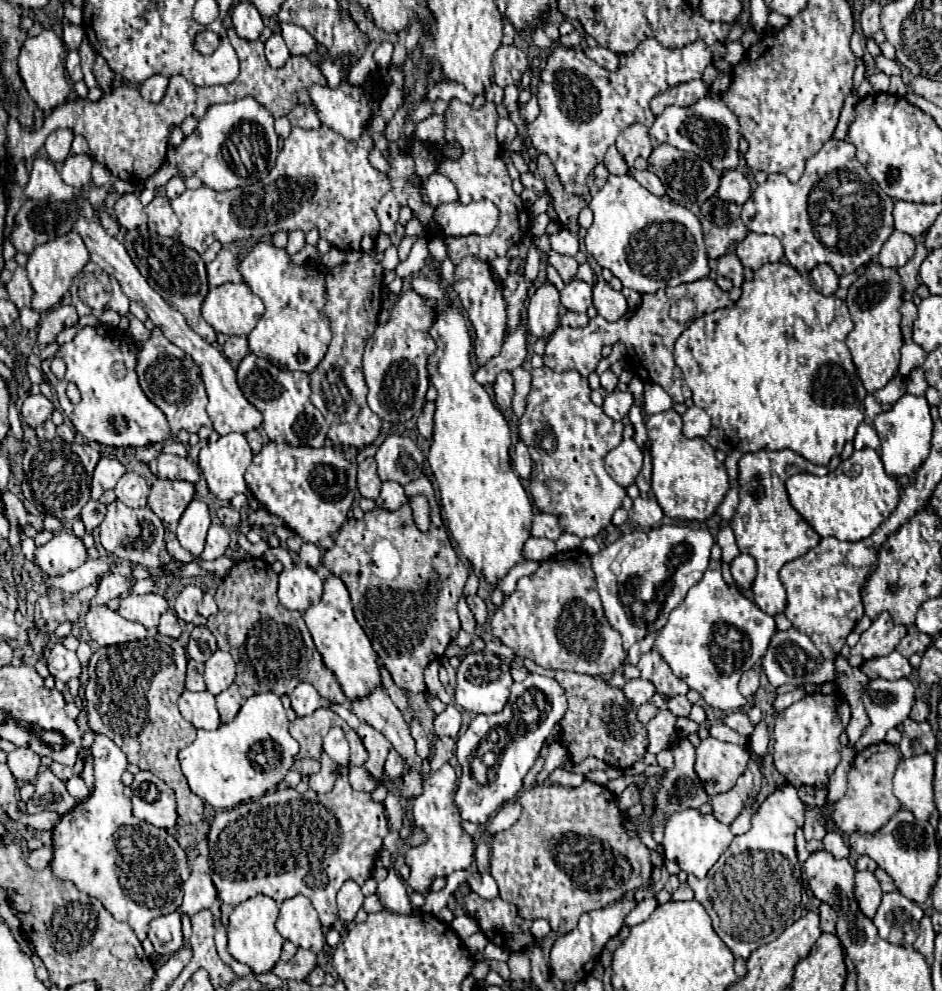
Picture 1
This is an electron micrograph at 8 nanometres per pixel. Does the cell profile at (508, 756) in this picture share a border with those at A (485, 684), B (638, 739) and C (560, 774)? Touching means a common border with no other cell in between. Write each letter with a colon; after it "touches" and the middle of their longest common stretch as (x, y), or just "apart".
A: touches (502, 708)
B: touches (560, 687)
C: apart

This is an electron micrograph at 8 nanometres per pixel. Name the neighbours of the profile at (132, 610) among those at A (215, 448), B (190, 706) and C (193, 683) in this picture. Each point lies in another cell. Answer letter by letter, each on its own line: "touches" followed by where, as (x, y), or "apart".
A: apart
B: apart
C: apart

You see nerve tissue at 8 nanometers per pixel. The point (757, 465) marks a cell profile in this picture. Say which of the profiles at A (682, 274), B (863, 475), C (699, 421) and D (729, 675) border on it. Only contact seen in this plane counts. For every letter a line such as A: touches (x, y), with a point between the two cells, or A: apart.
A: apart
B: touches (792, 504)
C: apart
D: touches (760, 608)

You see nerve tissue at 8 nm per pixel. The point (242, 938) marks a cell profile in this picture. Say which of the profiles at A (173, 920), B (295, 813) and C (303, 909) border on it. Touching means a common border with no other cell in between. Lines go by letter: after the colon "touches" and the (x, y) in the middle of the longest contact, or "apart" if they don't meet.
A: apart
B: touches (255, 895)
C: touches (275, 923)

